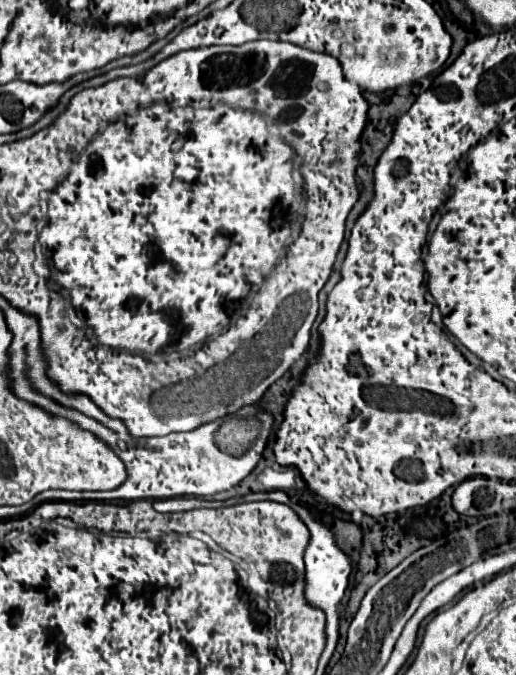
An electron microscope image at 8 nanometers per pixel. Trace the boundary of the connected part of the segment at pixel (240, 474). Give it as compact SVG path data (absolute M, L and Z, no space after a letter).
M214 421L194 429L192 433L172 433L168 437L158 437L158 439L132 439L126 433L122 433L122 437L116 437L120 435L118 429L110 431L110 427L108 429L104 425L98 427L100 429L98 437L102 437L108 443L108 447L112 447L114 453L118 453L120 461L126 465L126 481L118 489L90 493L90 499L134 501L134 499L170 499L184 495L204 497L232 489L256 467L256 463L262 457L262 445L258 443L244 455L232 457L214 443L214 433L218 427L220 421Z

